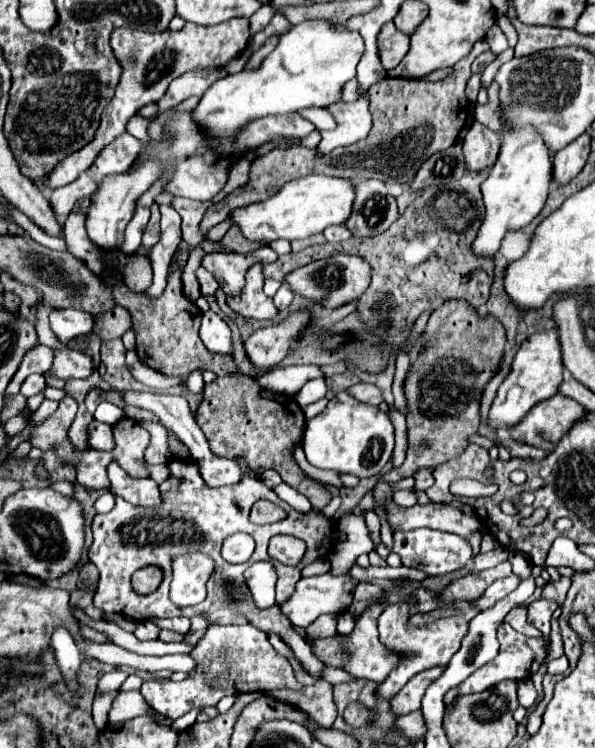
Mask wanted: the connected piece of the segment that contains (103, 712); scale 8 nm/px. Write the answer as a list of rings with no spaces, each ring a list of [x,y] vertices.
[[[119,689],[105,693],[96,694],[92,705],[92,717],[95,726],[99,731],[107,728],[108,713],[115,697],[118,695]]]

